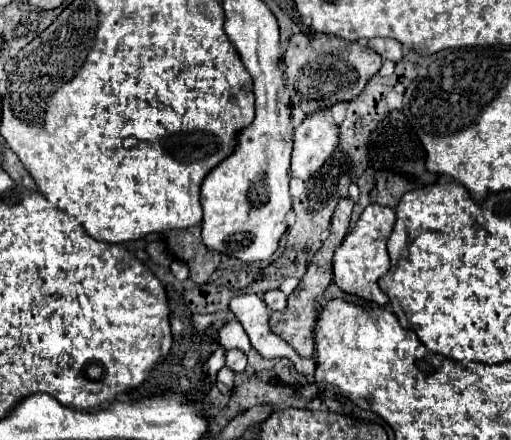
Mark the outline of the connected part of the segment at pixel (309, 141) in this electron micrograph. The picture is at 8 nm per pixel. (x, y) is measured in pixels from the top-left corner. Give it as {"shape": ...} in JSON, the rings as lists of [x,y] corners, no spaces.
{"shape":[[[330,108],[306,114],[294,130],[294,152],[290,176],[308,180],[334,154],[340,142],[340,126],[334,122]]]}

